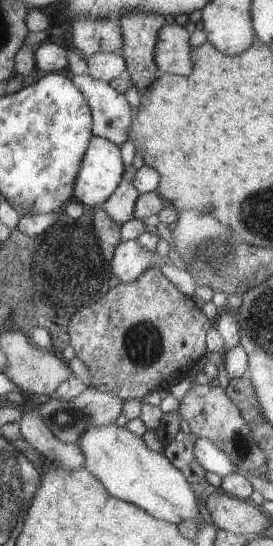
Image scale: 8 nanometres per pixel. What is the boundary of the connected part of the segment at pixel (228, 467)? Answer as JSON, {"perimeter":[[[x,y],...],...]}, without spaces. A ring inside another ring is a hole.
{"perimeter":[[[198,437],[194,444],[196,460],[209,472],[220,474],[222,477],[237,472],[237,467],[225,451],[222,451],[208,438]]]}

